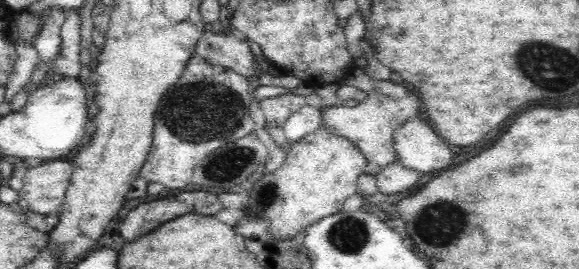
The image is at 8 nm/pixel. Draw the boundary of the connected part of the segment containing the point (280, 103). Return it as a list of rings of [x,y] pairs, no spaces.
[[[290,92],[277,98],[264,98],[259,105],[266,117],[266,124],[284,132],[288,118],[305,106],[306,100],[302,94]]]

